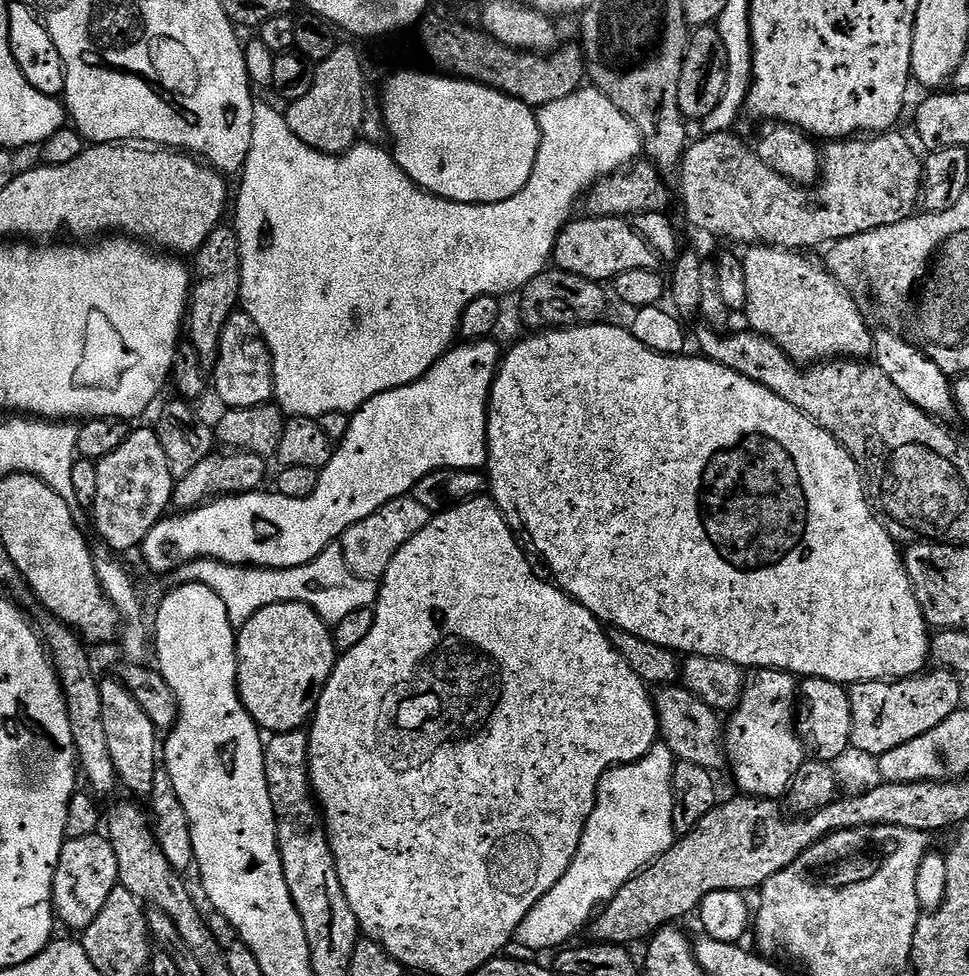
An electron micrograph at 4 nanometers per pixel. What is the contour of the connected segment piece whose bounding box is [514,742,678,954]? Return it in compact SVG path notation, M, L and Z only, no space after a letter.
M657 742L641 760L612 768L601 778L596 788L594 810L584 827L582 842L578 842L574 862L570 862L566 874L558 878L555 886L535 904L530 914L522 918L514 937L515 943L526 946L533 954L563 949L571 941L568 940L571 936L576 936L583 928L585 931L589 927L597 909L612 900L614 894L618 894L618 890L622 890L622 886L630 882L630 878L634 878L659 856L666 854L666 850L670 850L670 846L678 839L674 830L673 767L671 750L664 743Z

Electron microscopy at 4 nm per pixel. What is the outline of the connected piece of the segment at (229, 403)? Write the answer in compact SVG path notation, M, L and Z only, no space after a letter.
M243 310L233 312L222 330L220 349L216 355L216 396L224 403L225 409L253 408L269 403L273 399L272 356L264 339L260 337L258 326Z

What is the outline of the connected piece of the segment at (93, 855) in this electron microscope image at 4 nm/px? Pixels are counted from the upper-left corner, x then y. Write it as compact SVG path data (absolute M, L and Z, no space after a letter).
M97 834L86 838L65 839L58 866L54 874L52 887L52 906L54 916L76 934L98 918L98 910L106 906L106 898L110 898L110 890L118 887L118 858L114 858L114 846L108 841L107 835Z

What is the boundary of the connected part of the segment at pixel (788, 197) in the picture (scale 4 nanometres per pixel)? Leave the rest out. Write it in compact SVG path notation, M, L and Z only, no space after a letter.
M900 130L872 134L867 138L831 141L825 147L828 149L823 149L820 175L815 186L801 186L782 178L782 174L770 170L770 166L766 166L749 145L747 148L734 135L731 131L713 136L701 135L697 144L696 141L689 143L678 169L680 200L684 203L689 222L712 236L725 236L743 246L812 250L808 248L820 248L823 244L831 246L837 240L866 234L882 226L894 226L917 211L924 165Z

